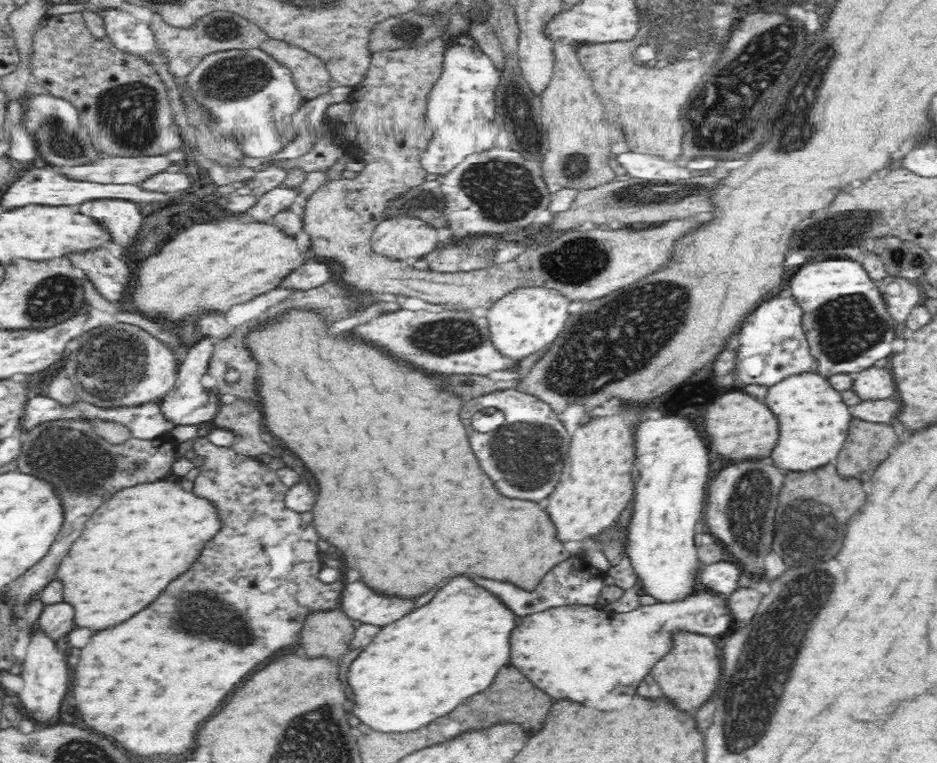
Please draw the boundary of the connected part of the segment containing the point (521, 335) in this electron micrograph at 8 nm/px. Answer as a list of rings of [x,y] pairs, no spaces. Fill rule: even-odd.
[[[525,285],[502,295],[487,309],[490,336],[496,349],[517,361],[547,348],[570,319],[571,300],[550,288]]]

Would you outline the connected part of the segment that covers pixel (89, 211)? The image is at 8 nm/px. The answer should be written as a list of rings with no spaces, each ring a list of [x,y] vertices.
[[[92,200],[79,206],[80,214],[89,216],[108,234],[109,243],[122,248],[122,259],[131,257],[130,248],[134,246],[142,228],[142,216],[138,214],[140,209],[136,208],[136,204],[125,200]]]

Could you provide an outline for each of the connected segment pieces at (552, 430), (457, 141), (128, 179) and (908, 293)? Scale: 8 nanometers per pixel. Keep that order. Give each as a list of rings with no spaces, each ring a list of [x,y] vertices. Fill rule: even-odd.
[[[498,390],[486,396],[480,396],[462,408],[462,420],[468,430],[470,442],[474,446],[474,452],[478,454],[480,466],[486,470],[486,474],[494,480],[496,488],[512,498],[526,498],[538,503],[543,503],[552,492],[560,478],[560,471],[565,457],[568,454],[571,435],[567,433],[563,422],[557,418],[558,413],[538,400],[534,396],[528,396],[524,392],[514,390]],[[492,407],[500,410],[504,422],[497,430],[490,433],[478,434],[470,428],[470,416],[482,408]],[[488,436],[488,438],[480,438]],[[492,450],[492,454],[488,452]]]
[[[470,35],[455,38],[456,46],[446,46],[442,72],[428,96],[426,124],[436,124],[433,136],[424,151],[419,152],[419,167],[431,174],[442,176],[472,153],[494,146],[501,131],[494,125],[496,104],[494,95],[499,83],[499,73],[493,61]]]
[[[156,153],[148,156],[104,156],[92,164],[82,166],[58,167],[66,177],[92,181],[100,184],[137,184],[140,185],[150,176],[154,176],[174,166],[168,153]]]
[[[890,275],[877,281],[875,284],[886,302],[889,313],[899,328],[903,328],[905,316],[920,304],[920,283],[910,284],[906,278]]]

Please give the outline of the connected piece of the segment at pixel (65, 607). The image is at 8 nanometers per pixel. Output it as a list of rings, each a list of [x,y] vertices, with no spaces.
[[[68,602],[44,604],[37,624],[56,641],[60,636],[66,636],[68,630],[72,630],[72,616],[74,608]]]

